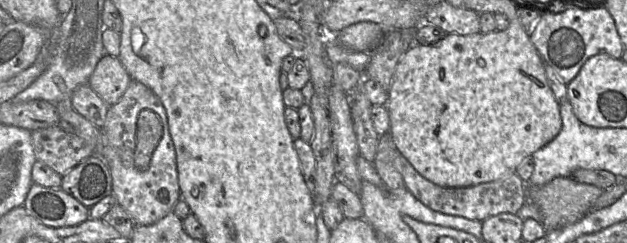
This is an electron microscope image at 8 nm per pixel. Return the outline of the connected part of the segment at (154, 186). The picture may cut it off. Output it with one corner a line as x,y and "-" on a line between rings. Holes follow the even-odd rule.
131,79
119,101
109,106
101,132
100,158
108,166
112,177
111,194
130,216
134,225
152,225
173,211
175,203
180,199
176,156
167,114
157,95
144,84
-
142,110
151,110
160,119
160,141
146,171
140,171
134,166
137,120

